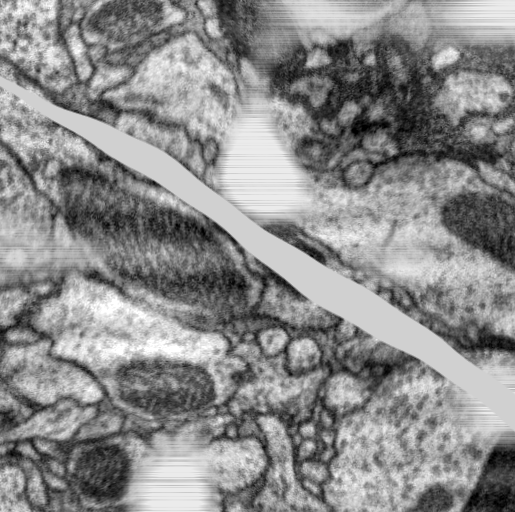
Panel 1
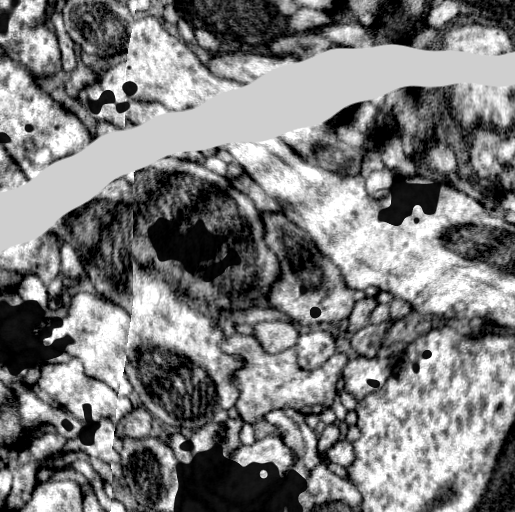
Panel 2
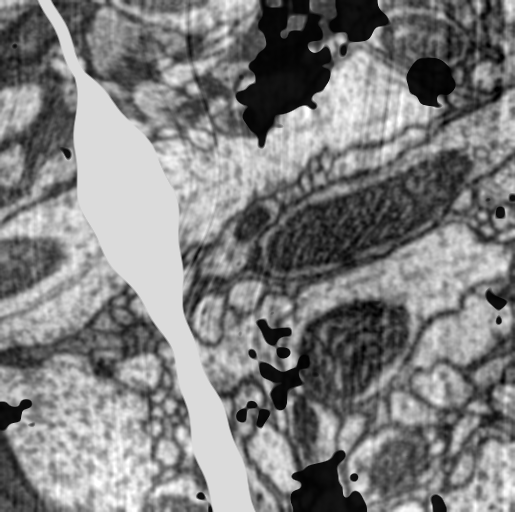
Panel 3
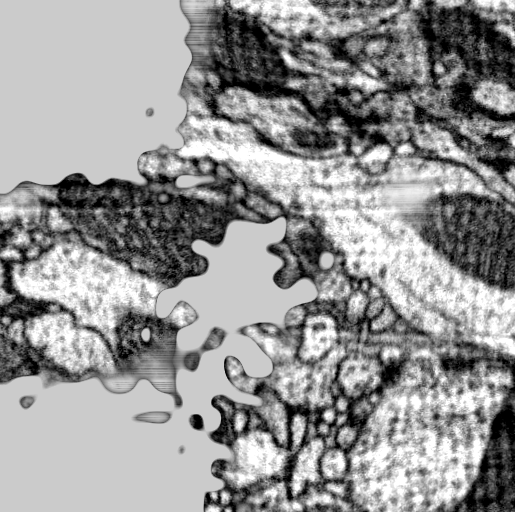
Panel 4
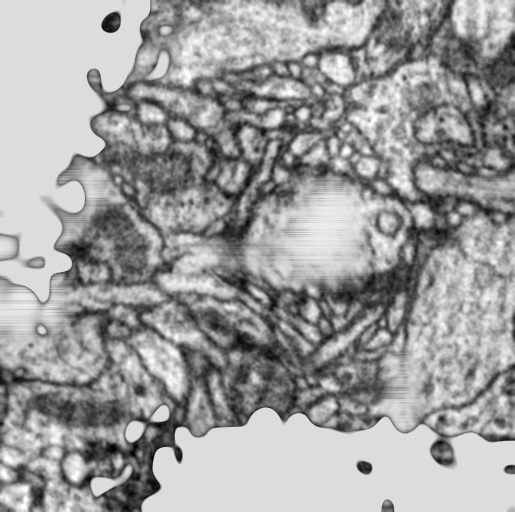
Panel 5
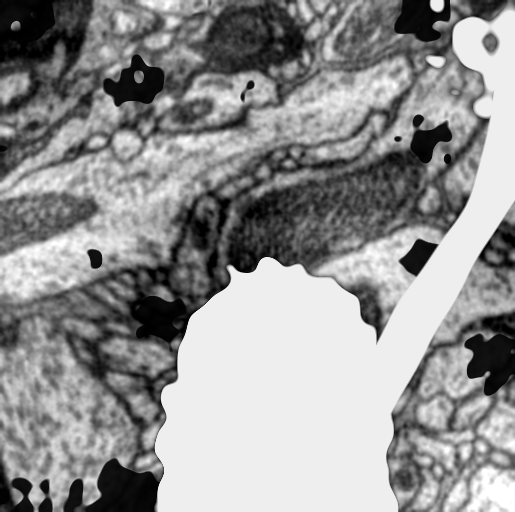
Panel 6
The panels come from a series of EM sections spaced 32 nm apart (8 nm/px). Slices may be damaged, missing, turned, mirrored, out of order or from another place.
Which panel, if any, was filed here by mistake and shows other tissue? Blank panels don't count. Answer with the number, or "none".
5

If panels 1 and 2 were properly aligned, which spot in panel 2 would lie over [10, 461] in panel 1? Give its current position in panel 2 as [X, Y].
[67, 476]

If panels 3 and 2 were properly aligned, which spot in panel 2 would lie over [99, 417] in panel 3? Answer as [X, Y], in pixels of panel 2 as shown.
[406, 422]

